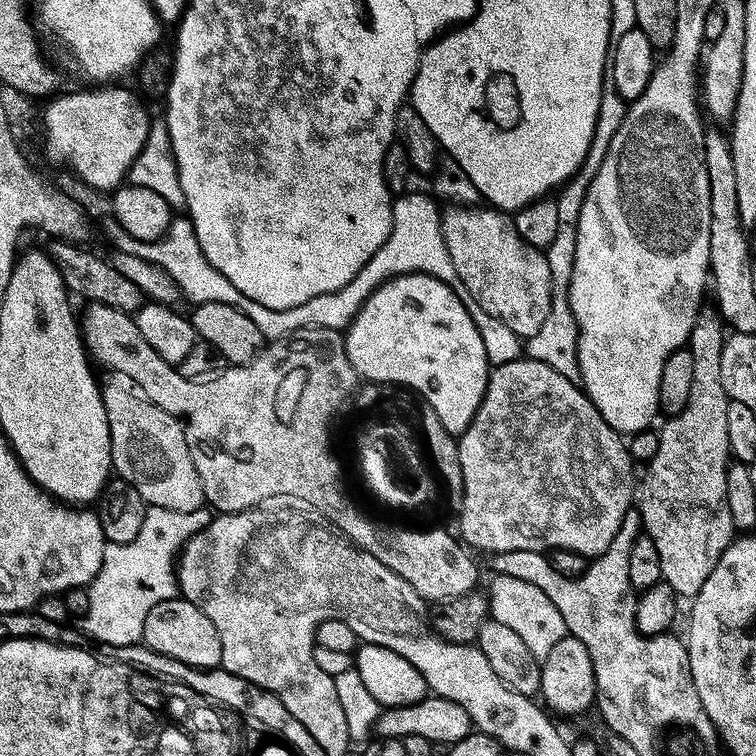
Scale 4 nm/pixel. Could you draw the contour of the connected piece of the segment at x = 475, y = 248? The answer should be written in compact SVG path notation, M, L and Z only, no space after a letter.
M448 206L441 211L442 238L446 242L446 250L450 250L450 262L454 262L454 270L463 288L471 294L474 302L478 302L478 306L482 306L482 310L486 310L486 314L510 326L516 336L533 336L546 320L552 301L552 275L547 255L519 236L511 215L491 206L480 207Z

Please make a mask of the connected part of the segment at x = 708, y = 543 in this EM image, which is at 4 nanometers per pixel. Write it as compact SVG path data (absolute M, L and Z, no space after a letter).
M704 306L696 314L687 349L694 358L694 374L690 381L690 398L676 416L669 416L658 428L658 454L647 461L644 481L638 484L638 507L643 531L658 546L658 562L662 562L662 580L675 590L677 597L695 598L702 582L710 578L710 570L718 566L718 558L732 545L734 529L730 506L726 506L726 470L730 463L726 434L728 395L722 386L722 346L726 339L726 324L715 307Z

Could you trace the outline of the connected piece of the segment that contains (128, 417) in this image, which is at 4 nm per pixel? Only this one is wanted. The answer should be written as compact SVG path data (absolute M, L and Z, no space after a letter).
M112 372L102 380L115 475L130 482L142 494L145 505L153 508L193 512L205 507L202 482L194 458L190 458L190 446L186 446L183 423L136 391L134 381L121 372Z

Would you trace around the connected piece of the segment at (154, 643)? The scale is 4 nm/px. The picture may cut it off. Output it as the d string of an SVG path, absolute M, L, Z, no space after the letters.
M183 598L158 602L158 606L146 614L142 643L150 650L191 668L218 668L222 665L222 638L218 638L214 622L210 622L194 602Z

